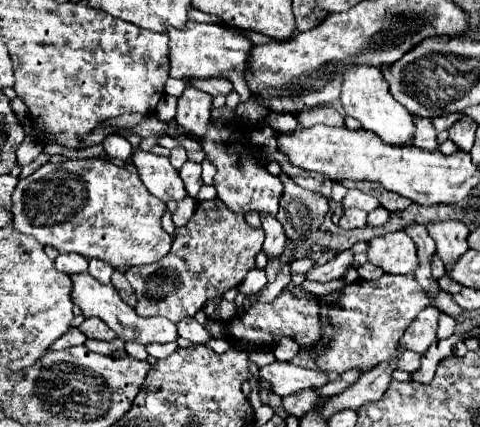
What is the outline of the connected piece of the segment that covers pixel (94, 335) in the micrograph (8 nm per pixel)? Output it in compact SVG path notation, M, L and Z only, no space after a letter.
M95 317L85 319L85 321L79 325L79 329L81 329L89 339L113 341L113 339L117 337L117 333L115 333L115 331L111 331L111 329L109 329L101 319L95 319Z

